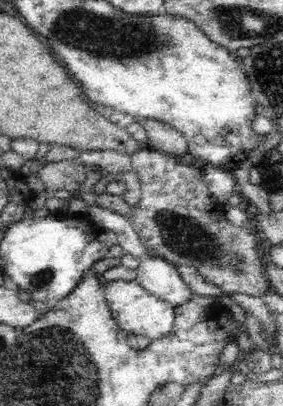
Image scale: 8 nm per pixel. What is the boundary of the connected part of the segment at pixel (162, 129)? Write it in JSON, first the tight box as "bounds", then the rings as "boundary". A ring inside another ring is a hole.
{"bounds":[134,117,188,157],"boundary":[[[134,117],[148,134],[145,146],[182,157],[188,153],[188,141],[176,128],[155,119]]]}

